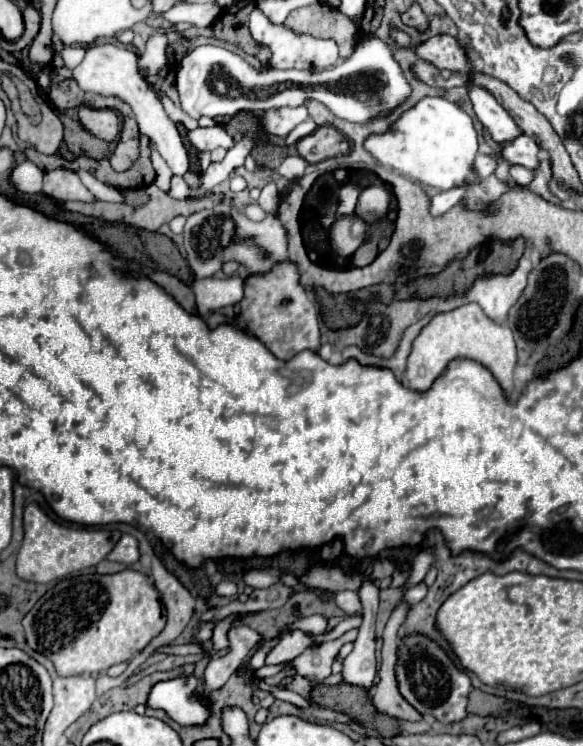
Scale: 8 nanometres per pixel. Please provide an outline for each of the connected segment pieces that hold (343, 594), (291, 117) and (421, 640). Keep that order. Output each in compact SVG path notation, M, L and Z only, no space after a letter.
M339 590L339 592L335 592L335 602L347 614L355 614L357 610L361 610L361 602L355 596L355 592L351 592L351 590Z
M305 106L299 108L277 108L277 110L267 110L261 118L263 130L267 134L275 136L287 136L297 124L309 120L309 112Z
M413 634L409 638L401 638L399 642L399 662L397 662L397 682L403 698L419 710L423 716L429 714L443 724L459 722L467 716L467 696L473 690L471 680L465 672L457 670L451 658L427 636Z

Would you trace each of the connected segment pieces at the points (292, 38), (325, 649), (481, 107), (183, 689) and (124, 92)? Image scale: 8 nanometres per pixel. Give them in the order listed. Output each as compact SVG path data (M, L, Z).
M253 8L251 10L251 16L249 16L249 32L251 32L251 38L259 44L259 46L265 46L271 50L271 60L269 60L269 66L273 68L279 68L279 70L285 70L285 68L307 68L307 70L325 70L329 66L333 66L339 58L339 52L337 52L337 44L333 40L321 40L321 38L313 38L313 36L299 36L295 32L291 32L289 28L285 26L277 26L277 24L271 24L267 20L267 16L263 12L259 12L259 8Z
M349 630L345 632L341 638L331 640L331 642L323 642L317 646L307 648L301 656L297 656L291 666L295 666L295 670L311 680L311 682L323 682L327 676L331 676L331 664L339 652L339 648L345 642L353 642L357 638L357 630Z
M471 86L469 96L479 122L487 128L499 150L503 150L505 144L523 134L519 126L513 122L513 118L507 114L507 110L503 110L501 104L497 104L497 100L493 98L493 94L489 94L485 88Z
M193 674L175 678L169 682L159 682L149 694L149 706L163 708L177 724L181 726L199 726L205 724L207 700L195 698L197 678Z
M115 44L91 46L91 48L87 48L85 60L73 70L73 78L77 80L77 84L85 92L95 92L99 96L115 96L115 98L125 100L133 108L133 114L137 116L137 124L139 124L141 134L149 136L155 142L159 154L169 164L173 174L185 176L191 170L189 168L189 152L183 144L183 138L177 130L177 124L173 120L169 120L161 102L157 100L157 94L153 94L153 88L139 76L137 54L133 52L133 48L119 48Z

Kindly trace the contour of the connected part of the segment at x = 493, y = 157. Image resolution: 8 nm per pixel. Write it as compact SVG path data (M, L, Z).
M491 152L491 154L487 154L487 156L477 156L477 160L475 160L475 170L477 170L479 178L487 178L487 176L491 176L491 174L495 172L499 156L501 156L501 152Z

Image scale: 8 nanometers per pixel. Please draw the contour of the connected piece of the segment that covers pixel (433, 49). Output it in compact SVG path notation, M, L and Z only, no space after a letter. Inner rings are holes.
M453 36L429 38L423 46L417 48L417 56L443 70L457 70L457 72L469 70L467 54Z

